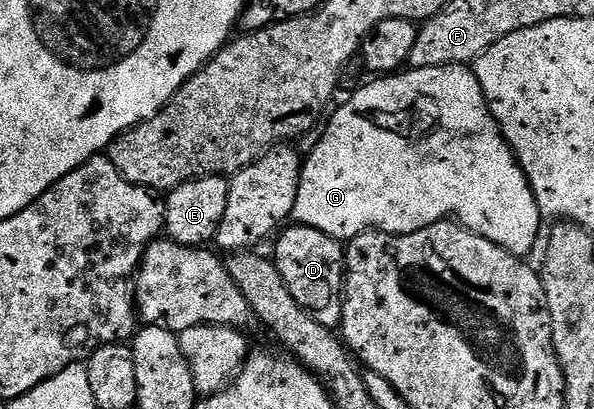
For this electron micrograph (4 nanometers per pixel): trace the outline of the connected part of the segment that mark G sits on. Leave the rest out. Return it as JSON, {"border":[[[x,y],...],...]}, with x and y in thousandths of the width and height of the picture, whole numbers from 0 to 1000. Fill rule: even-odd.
{"border":[[[768,156],[763,161],[731,161],[729,166],[709,166],[695,171],[680,169],[657,186],[638,186],[620,210],[611,210],[564,281],[551,311],[542,311],[544,330],[537,350],[524,367],[524,379],[515,379],[510,401],[510,428],[503,443],[500,469],[500,499],[493,509],[490,533],[502,550],[534,557],[547,567],[557,582],[589,587],[604,572],[620,567],[643,567],[653,572],[694,572],[704,562],[714,562],[732,543],[766,535],[774,553],[793,562],[798,572],[810,575],[816,587],[850,606],[860,621],[887,626],[887,619],[901,601],[907,582],[907,550],[918,543],[912,523],[907,521],[907,501],[897,474],[897,460],[874,394],[867,389],[860,357],[850,342],[837,293],[828,284],[827,269],[820,262],[820,247],[813,232],[810,205],[803,196],[798,169],[786,156]]]}

